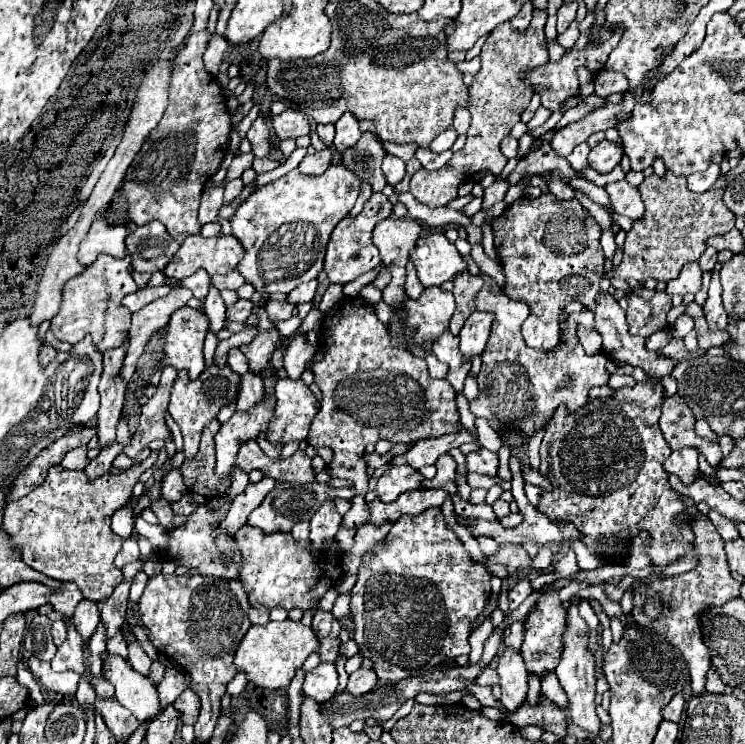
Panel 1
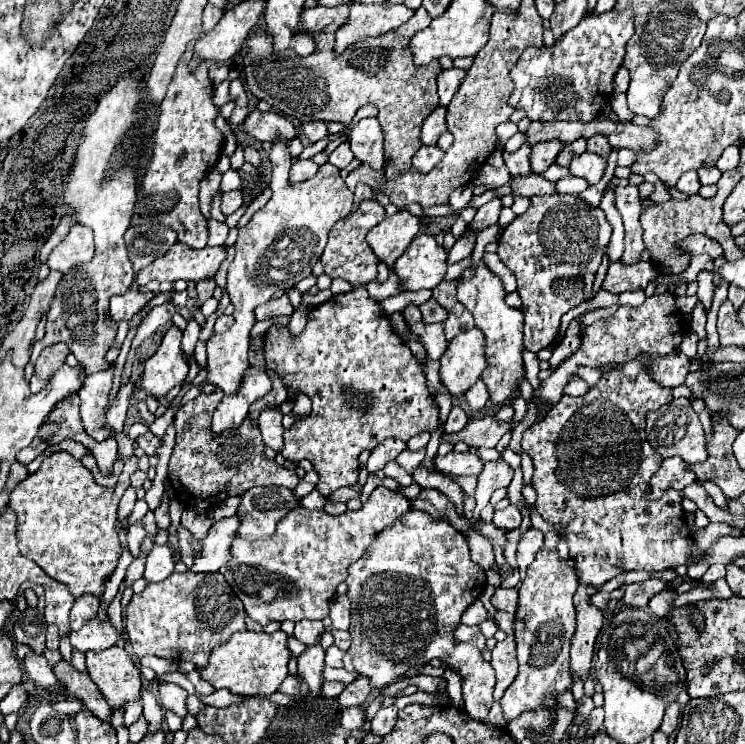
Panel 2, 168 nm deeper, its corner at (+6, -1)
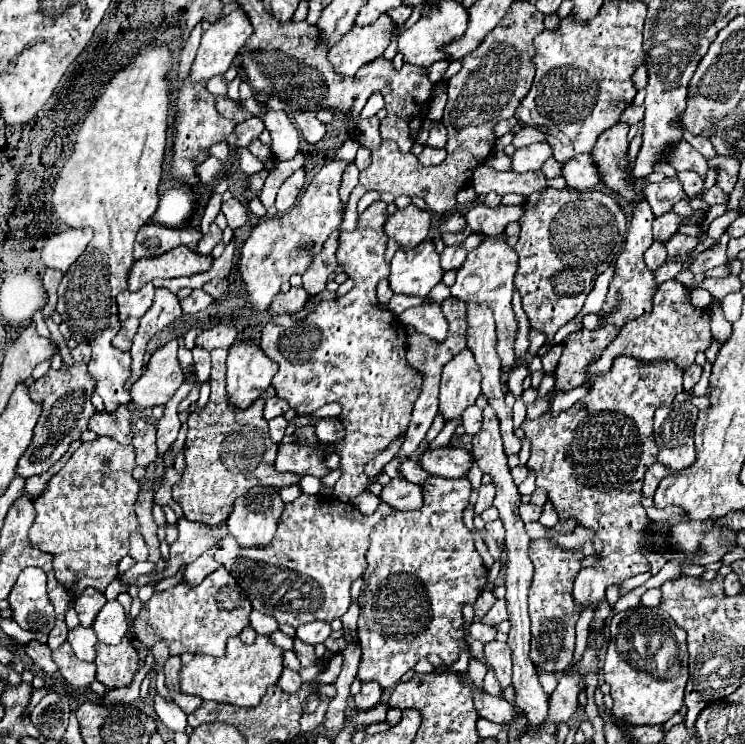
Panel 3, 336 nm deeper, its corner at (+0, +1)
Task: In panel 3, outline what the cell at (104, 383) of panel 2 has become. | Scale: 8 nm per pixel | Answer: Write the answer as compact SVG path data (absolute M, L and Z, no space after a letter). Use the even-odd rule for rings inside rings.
M126 406L116 410L116 414L94 414L88 424L88 430L96 432L98 436L114 438L120 444L134 446L136 450L136 464L148 466L156 458L156 428L148 422L136 418Z

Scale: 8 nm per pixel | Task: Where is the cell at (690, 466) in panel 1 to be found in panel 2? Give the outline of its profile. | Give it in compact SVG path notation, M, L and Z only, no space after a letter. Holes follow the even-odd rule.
M672 456L672 458L666 458L662 462L662 466L658 468L658 472L652 476L652 496L650 498L658 498L662 496L662 492L666 488L676 488L676 490L682 490L686 488L688 484L694 484L696 478L694 478L694 472L690 470L690 466L678 458L678 456Z

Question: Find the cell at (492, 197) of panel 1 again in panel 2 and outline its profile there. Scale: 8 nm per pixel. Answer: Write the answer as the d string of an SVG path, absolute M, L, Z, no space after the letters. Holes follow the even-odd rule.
M466 230L458 240L456 240L456 244L454 244L454 248L448 252L448 264L454 264L454 262L460 262L460 260L464 260L464 258L468 258L470 254L472 254L472 250L474 250L474 244L476 244L476 236L478 236L478 232L476 230Z

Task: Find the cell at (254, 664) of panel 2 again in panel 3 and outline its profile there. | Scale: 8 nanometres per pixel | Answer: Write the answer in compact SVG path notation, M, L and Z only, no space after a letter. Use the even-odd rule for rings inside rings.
M234 636L226 642L224 656L194 656L188 664L182 664L180 692L200 696L202 700L250 708L262 700L268 686L278 682L282 670L282 648L274 646L268 636L256 636L252 644L244 644L238 636Z

